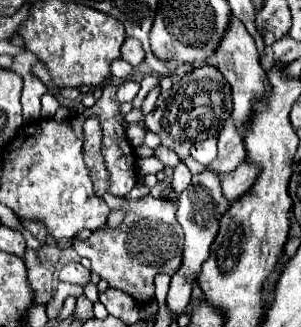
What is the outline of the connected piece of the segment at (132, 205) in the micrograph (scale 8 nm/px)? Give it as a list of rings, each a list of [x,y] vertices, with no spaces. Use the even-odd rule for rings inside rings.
[[[91,116],[85,122],[83,130],[85,130],[85,148],[87,148],[85,162],[91,170],[95,194],[99,194],[113,210],[127,208],[129,212],[127,212],[125,222],[121,222],[121,226],[117,230],[103,226],[101,230],[95,230],[89,240],[85,240],[85,242],[73,240],[71,246],[79,256],[87,256],[91,260],[91,272],[97,272],[103,280],[107,280],[109,288],[129,294],[137,304],[147,304],[155,298],[155,286],[153,286],[155,274],[159,274],[159,272],[175,274],[183,260],[183,230],[175,218],[177,206],[171,200],[153,198],[151,194],[149,194],[149,204],[145,204],[145,200],[131,202],[131,200],[115,198],[113,194],[109,194],[107,192],[109,172],[105,167],[103,154],[101,154],[99,118]],[[133,236],[149,236],[149,238],[133,238]]]

